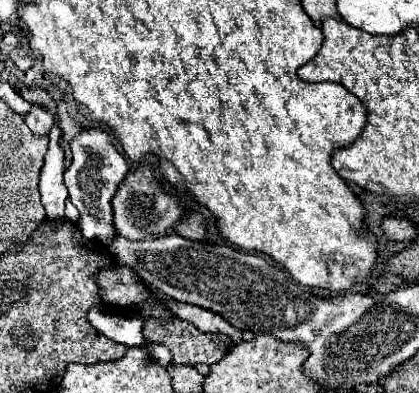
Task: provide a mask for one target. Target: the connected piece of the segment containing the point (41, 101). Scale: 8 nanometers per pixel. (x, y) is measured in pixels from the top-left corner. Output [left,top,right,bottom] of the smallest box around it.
[22,88,60,126]

